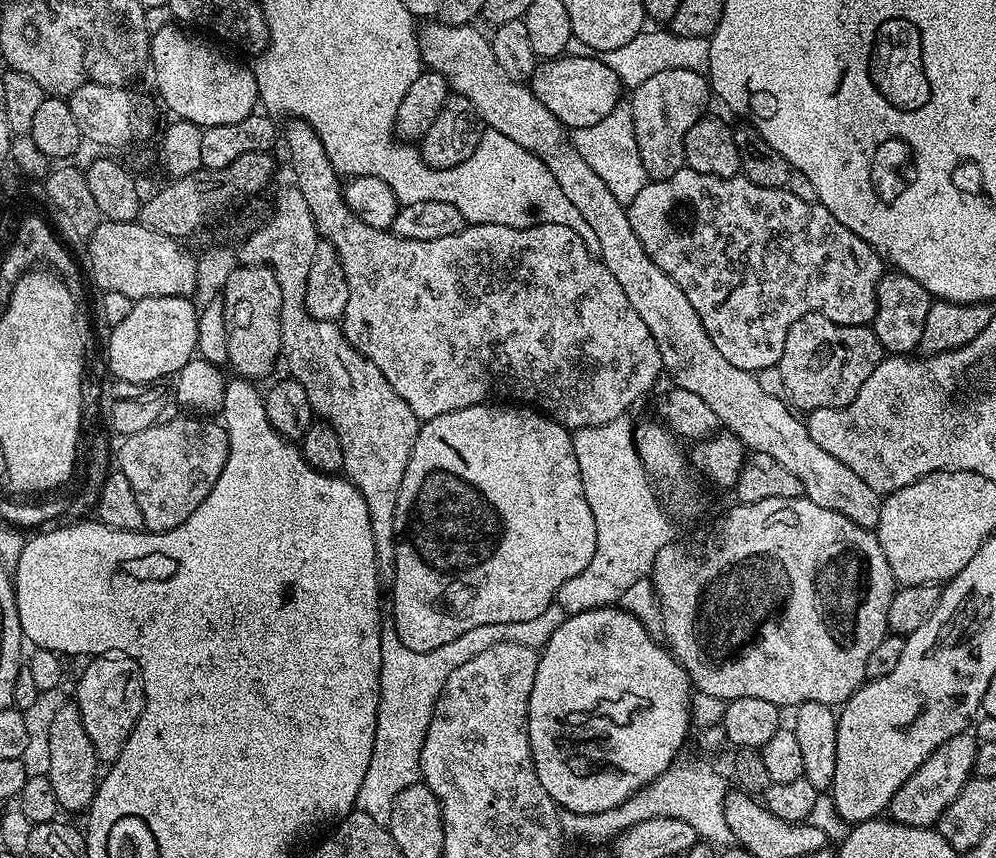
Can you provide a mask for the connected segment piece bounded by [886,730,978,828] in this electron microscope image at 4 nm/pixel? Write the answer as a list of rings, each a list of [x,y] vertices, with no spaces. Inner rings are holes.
[[[965,730],[954,734],[954,738],[946,738],[902,786],[893,794],[891,802],[888,804],[886,812],[891,819],[902,826],[914,826],[915,828],[930,828],[939,825],[940,815],[958,798],[962,786],[973,775],[972,767],[976,757],[978,741],[971,731]]]

